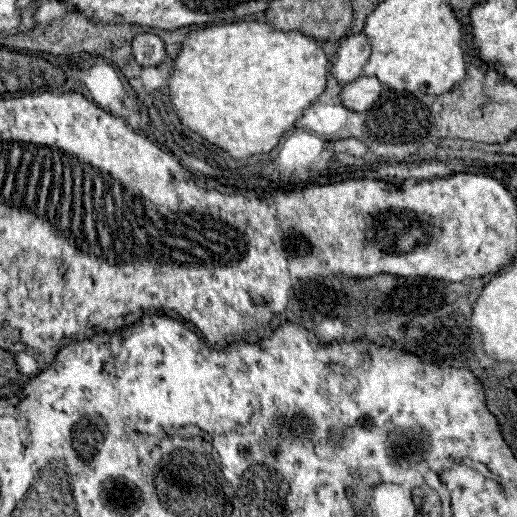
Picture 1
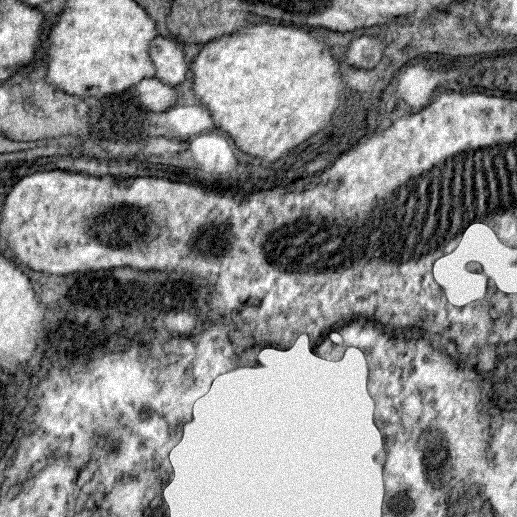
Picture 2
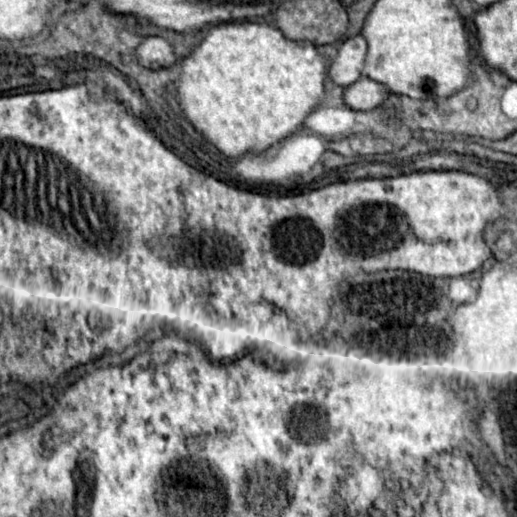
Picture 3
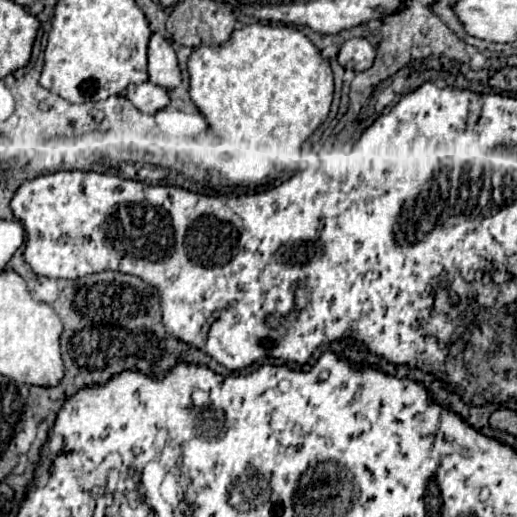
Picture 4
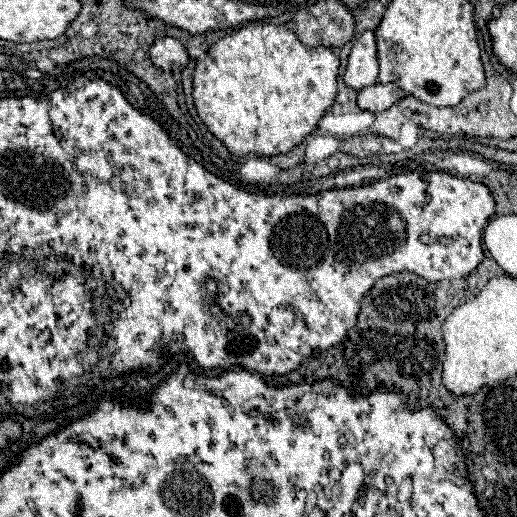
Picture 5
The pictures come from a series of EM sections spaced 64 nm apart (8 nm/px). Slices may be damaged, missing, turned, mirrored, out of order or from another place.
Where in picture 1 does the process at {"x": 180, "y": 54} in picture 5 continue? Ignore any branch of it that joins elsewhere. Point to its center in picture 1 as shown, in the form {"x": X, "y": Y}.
{"x": 147, "y": 50}

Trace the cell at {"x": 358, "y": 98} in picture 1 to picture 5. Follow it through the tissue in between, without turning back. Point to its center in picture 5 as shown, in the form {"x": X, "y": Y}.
{"x": 375, "y": 99}

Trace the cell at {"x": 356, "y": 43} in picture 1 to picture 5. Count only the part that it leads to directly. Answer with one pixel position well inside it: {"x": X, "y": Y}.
{"x": 361, "y": 72}

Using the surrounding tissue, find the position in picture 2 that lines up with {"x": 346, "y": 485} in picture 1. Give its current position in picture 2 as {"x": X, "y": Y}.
{"x": 166, "y": 476}

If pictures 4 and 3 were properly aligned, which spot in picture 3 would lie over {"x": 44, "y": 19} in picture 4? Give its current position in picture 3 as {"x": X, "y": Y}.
{"x": 472, "y": 18}

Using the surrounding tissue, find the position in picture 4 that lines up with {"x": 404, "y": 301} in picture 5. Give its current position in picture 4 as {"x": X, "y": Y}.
{"x": 107, "y": 301}

